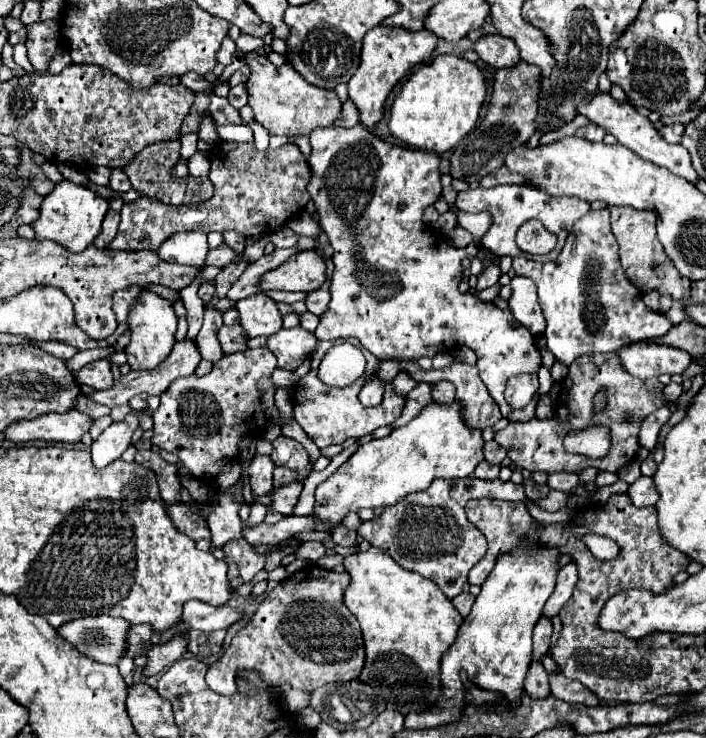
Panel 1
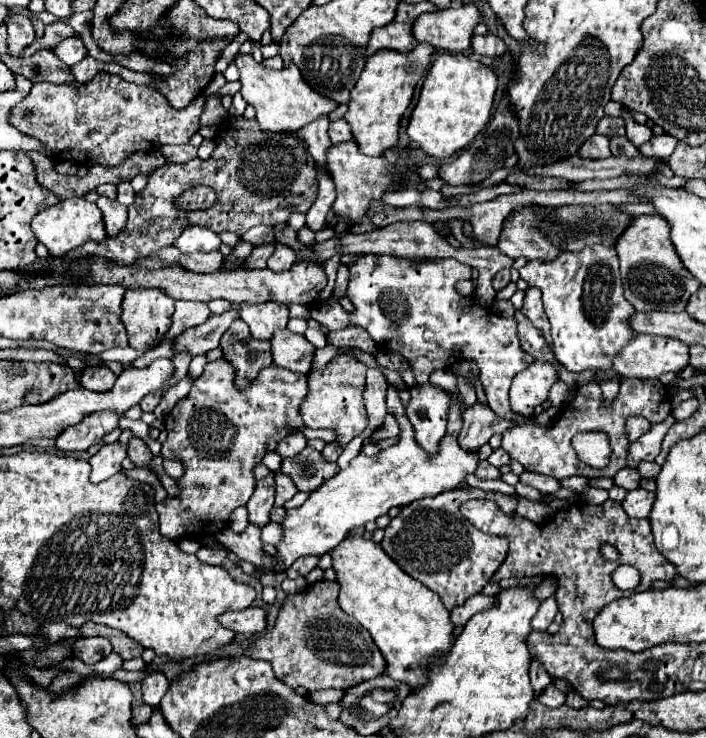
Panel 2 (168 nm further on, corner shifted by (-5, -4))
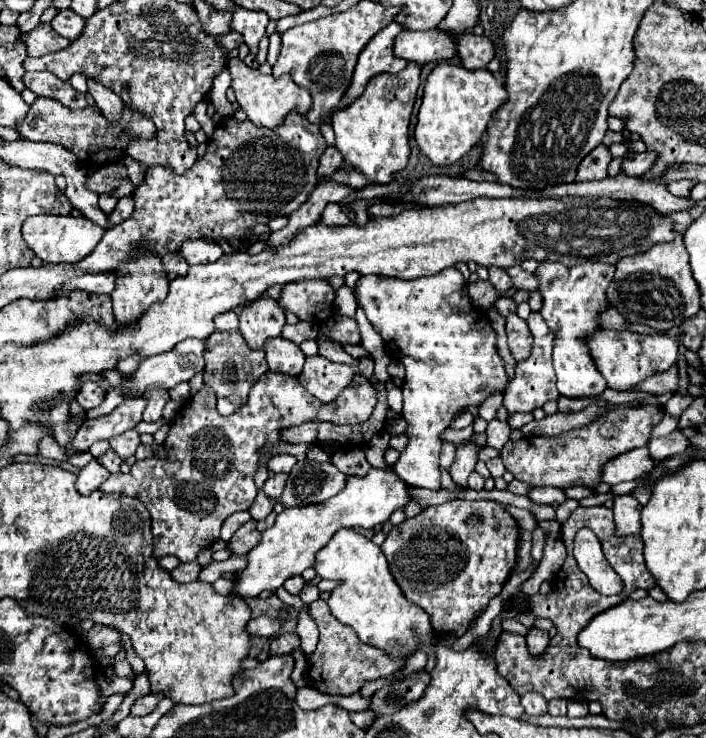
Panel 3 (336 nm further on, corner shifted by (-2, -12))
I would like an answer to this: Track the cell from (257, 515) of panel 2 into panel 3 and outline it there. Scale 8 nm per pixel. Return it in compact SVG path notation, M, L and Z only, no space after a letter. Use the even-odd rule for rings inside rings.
M251 520L251 522L243 524L243 526L231 536L231 540L227 542L227 548L229 548L235 556L241 556L241 554L247 554L251 548L255 548L257 542L259 542L259 538L261 538L261 534L259 534L259 530L257 530L257 522Z

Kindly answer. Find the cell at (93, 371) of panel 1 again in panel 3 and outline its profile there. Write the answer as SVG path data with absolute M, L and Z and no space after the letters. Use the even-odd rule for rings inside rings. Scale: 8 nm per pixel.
M85 382L85 384L81 386L81 392L77 394L77 402L79 402L85 410L99 406L99 404L103 402L103 398L105 398L105 392L101 390L101 386L99 386L97 382Z

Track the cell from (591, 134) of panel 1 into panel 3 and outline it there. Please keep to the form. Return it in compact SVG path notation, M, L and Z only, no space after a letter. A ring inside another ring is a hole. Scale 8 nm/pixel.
M599 144L593 152L589 152L583 158L583 164L579 164L577 180L587 182L587 180L603 180L607 178L607 166L611 162L611 154L605 144Z

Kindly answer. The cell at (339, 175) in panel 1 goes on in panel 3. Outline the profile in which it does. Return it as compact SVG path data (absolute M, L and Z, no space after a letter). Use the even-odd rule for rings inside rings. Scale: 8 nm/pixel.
M455 268L419 280L367 276L357 282L357 302L385 344L395 350L399 358L415 358L401 360L407 370L401 386L401 416L409 422L409 444L393 464L395 474L407 482L407 486L439 490L439 434L451 424L457 412L483 404L493 390L507 386L503 360L497 354L497 334L463 294L465 284L465 278Z

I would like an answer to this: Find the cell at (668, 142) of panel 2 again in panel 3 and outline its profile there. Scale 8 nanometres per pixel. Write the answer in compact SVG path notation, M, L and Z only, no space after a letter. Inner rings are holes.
M641 152L641 154L629 154L623 158L623 164L621 164L621 170L627 174L627 176L633 176L633 178L639 178L643 176L655 162L655 152Z

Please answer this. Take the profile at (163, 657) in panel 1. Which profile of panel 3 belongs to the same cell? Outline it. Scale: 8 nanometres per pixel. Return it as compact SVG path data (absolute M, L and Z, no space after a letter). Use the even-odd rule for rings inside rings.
M147 694L143 698L139 698L133 706L131 706L131 716L147 716L149 712L155 710L157 702L161 700L159 694Z

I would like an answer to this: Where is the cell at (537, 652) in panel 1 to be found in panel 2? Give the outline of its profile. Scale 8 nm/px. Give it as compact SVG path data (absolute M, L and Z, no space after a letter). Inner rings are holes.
M532 660L532 666L530 666L530 682L532 682L532 688L534 692L542 692L542 688L546 688L552 680L550 680L550 674L542 668L542 664L538 664L538 660Z

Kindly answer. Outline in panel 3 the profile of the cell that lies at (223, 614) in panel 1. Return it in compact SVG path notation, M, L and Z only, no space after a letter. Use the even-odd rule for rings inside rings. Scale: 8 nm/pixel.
M259 616L249 620L247 624L247 632L251 636L263 636L263 638L273 638L279 634L281 630L281 618L271 618L271 616Z

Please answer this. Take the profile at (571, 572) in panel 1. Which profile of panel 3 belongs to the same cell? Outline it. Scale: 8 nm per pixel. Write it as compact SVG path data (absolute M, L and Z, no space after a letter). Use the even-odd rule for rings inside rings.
M531 628L527 636L527 650L531 652L531 656L541 656L547 650L547 644L549 644L549 634L545 630Z

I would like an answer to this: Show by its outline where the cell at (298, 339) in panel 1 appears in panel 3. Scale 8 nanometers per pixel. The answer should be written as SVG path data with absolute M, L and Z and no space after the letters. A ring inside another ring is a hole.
M269 338L263 346L265 350L265 360L269 364L269 370L273 372L283 372L289 376L299 376L303 364L305 364L305 354L301 348L285 338Z

